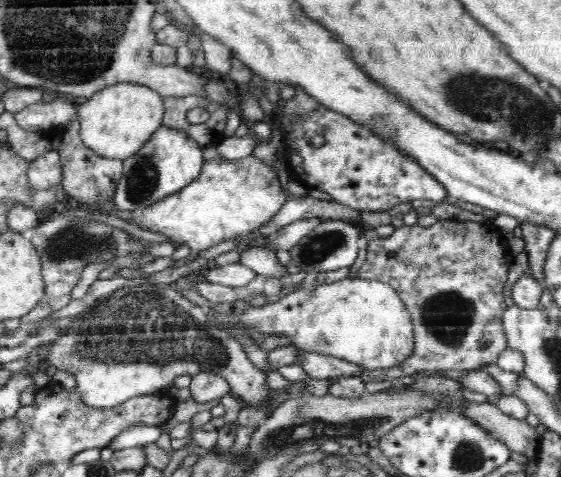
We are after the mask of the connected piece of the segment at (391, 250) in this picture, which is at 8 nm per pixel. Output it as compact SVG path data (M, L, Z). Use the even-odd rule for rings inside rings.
M438 220L430 227L417 223L412 226L396 223L390 236L369 235L368 238L366 261L356 274L367 280L383 280L396 288L410 314L415 346L402 363L354 376L366 384L370 381L392 381L404 375L426 374L426 371L474 370L497 363L500 353L508 348L503 328L503 313L507 308L504 304L504 285L508 267L514 261L514 257L510 259L510 253L502 247L498 229L488 223L470 220L464 223L450 221L448 227L448 221Z

